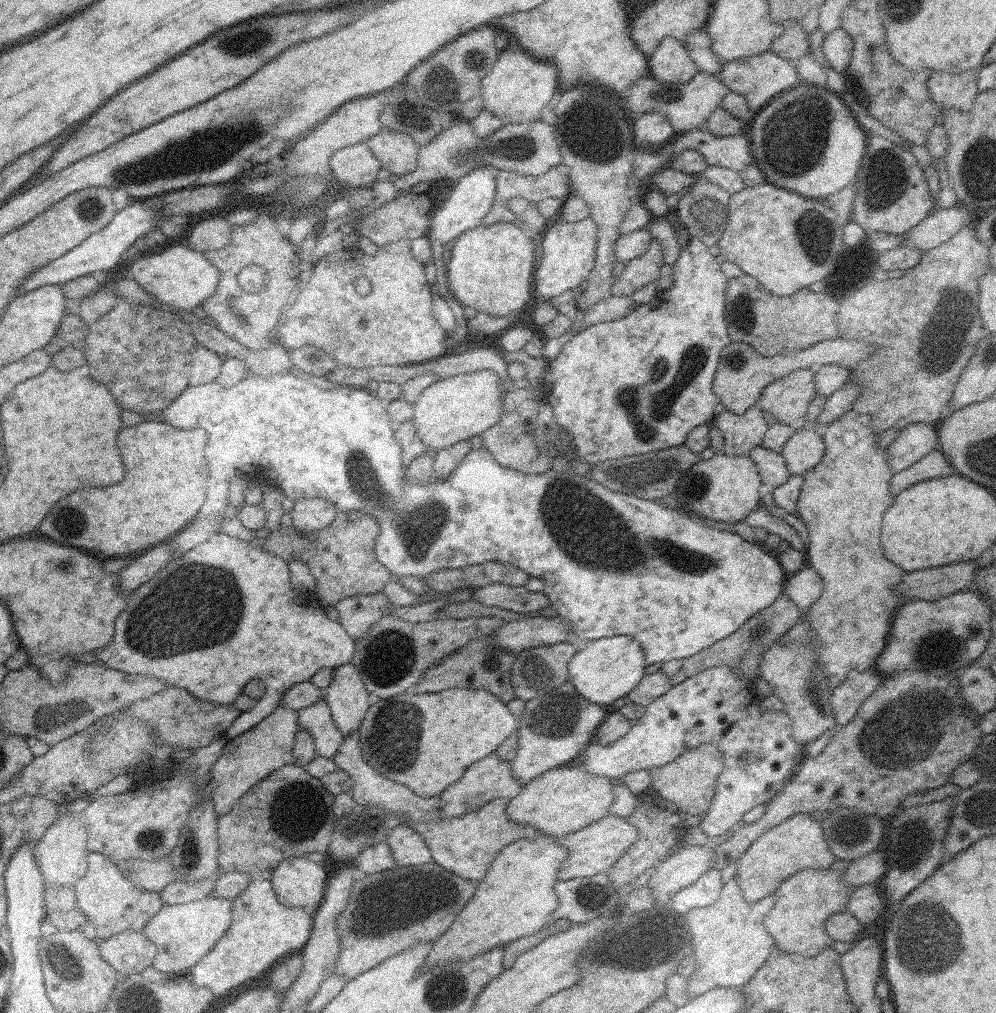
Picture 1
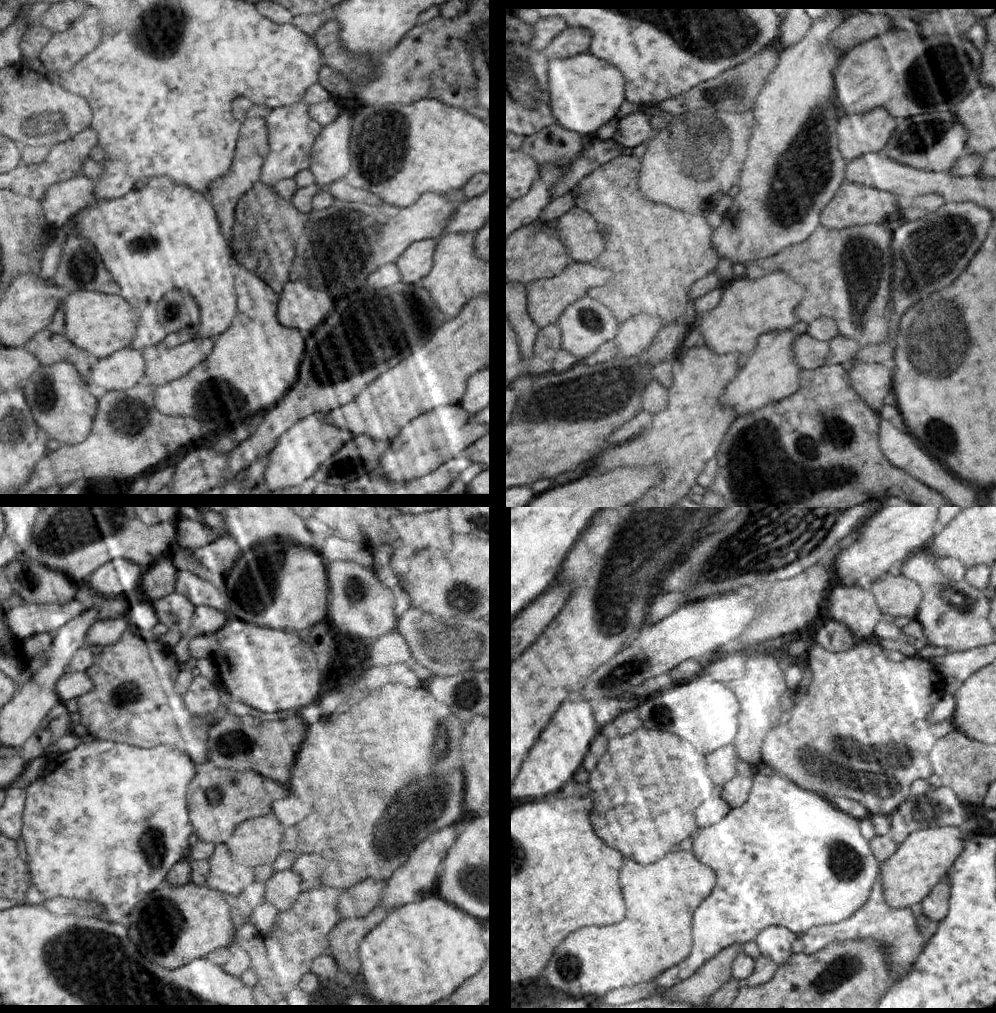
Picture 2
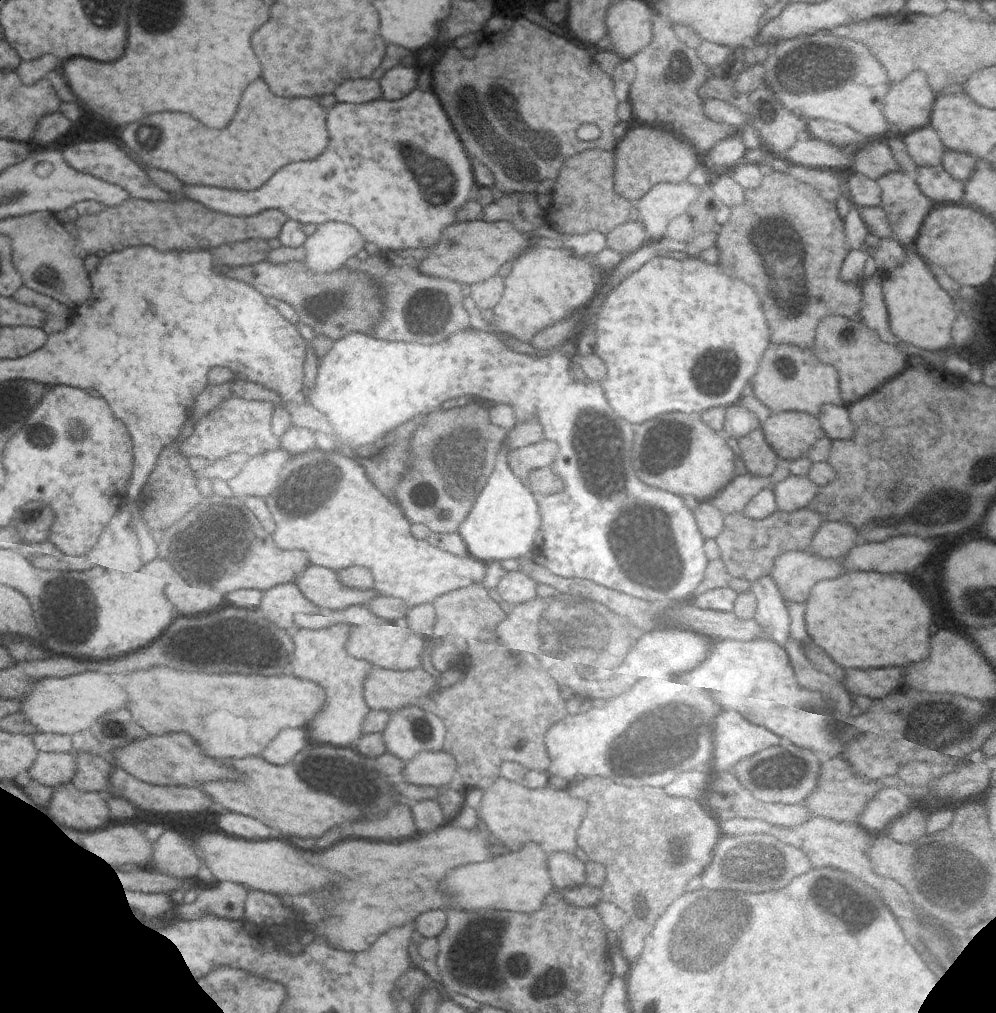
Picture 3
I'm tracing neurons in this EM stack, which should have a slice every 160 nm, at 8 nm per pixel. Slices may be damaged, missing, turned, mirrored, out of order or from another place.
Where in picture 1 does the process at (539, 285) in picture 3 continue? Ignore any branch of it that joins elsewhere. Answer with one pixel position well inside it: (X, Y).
(614, 564)

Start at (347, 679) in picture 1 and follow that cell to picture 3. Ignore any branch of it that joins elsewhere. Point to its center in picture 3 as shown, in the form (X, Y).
(258, 478)

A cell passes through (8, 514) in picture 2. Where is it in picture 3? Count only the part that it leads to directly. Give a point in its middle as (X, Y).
(860, 0)

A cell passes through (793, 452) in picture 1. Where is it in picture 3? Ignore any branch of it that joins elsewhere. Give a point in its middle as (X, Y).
(796, 493)

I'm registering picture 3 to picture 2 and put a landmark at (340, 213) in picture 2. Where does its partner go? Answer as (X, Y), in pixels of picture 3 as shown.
(242, 519)

